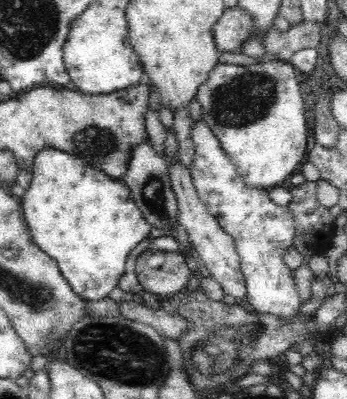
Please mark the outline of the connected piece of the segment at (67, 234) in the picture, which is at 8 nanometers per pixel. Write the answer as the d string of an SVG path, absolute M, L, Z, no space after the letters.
M60 149L39 150L34 160L32 183L19 203L32 241L59 264L61 274L73 291L87 301L97 302L108 297L125 273L127 255L150 237L151 225L140 213L127 184L107 177L103 171L87 165L83 158Z

